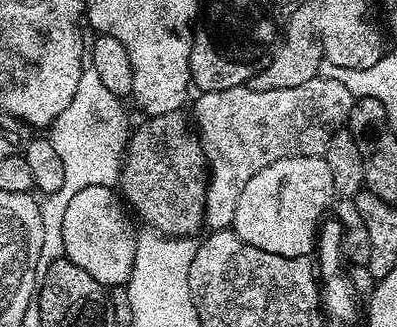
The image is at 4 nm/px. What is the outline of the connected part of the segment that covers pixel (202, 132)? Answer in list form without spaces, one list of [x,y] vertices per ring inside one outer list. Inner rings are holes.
[[[322,75],[309,79],[309,83],[301,83],[301,87],[285,87],[285,91],[253,91],[247,85],[238,85],[225,91],[199,93],[196,98],[193,125],[203,145],[209,170],[203,224],[211,231],[234,226],[237,199],[241,199],[245,183],[249,183],[257,171],[265,171],[265,167],[286,157],[324,156],[329,139],[333,139],[336,131],[346,126],[347,116],[357,100],[349,87],[345,87],[345,83],[337,83],[337,79]]]

